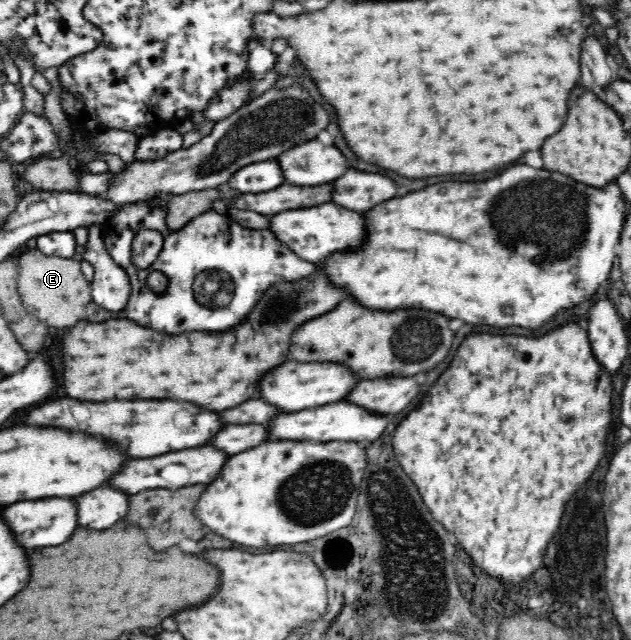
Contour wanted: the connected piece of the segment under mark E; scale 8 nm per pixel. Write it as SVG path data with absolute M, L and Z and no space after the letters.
M39 249L25 252L19 257L18 292L27 312L50 328L73 327L89 317L85 311L92 302L91 286L77 260L48 256Z

